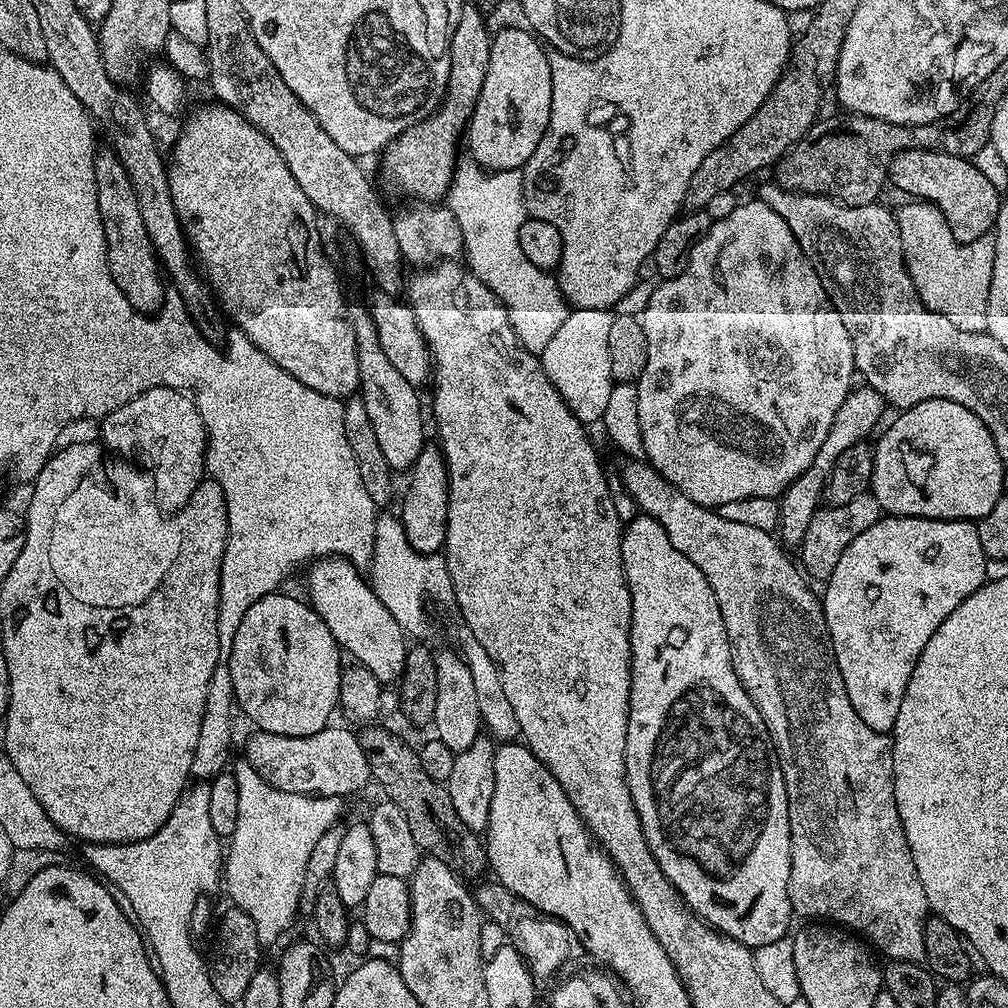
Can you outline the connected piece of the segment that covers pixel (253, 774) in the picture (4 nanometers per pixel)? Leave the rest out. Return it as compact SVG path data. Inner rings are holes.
M246 758L241 759L232 770L235 782L238 784L238 821L234 834L229 837L225 865L222 869L222 884L228 887L228 896L233 905L241 908L250 916L250 922L258 930L261 945L272 944L291 924L300 908L300 891L304 888L304 871L308 868L308 859L312 851L320 844L320 839L332 828L332 823L340 816L339 796L305 796L302 800L292 800L289 791L278 790L262 779ZM284 836L300 836L300 840L284 840Z

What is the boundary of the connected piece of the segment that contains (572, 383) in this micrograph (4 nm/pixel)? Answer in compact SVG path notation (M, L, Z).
M577 308L558 328L549 345L540 350L541 364L552 385L586 426L599 423L605 414L614 381L610 374L609 336L613 313L602 308Z

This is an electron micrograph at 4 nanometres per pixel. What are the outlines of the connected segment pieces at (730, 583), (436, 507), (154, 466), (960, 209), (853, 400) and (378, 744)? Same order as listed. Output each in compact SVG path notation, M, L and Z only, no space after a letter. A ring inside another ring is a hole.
M632 458L618 476L624 481L625 489L630 498L636 503L637 509L643 515L654 518L666 530L670 542L674 542L674 550L682 550L702 574L706 574L706 582L710 582L710 590L718 598L718 610L722 610L722 622L726 626L728 641L732 647L732 665L742 682L742 686L750 694L756 704L756 709L768 727L768 734L776 755L780 757L780 769L786 782L786 798L788 799L788 817L790 818L790 882L788 897L792 903L793 913L800 916L816 916L817 921L831 922L843 926L853 933L859 934L881 957L888 960L905 960L915 964L923 961L926 954L926 942L922 942L924 923L928 920L930 909L926 890L922 890L922 882L918 882L918 870L914 870L914 858L910 854L910 846L906 842L906 834L902 826L902 818L898 814L898 806L894 798L894 754L892 753L891 735L870 730L858 714L854 714L854 706L850 706L850 694L846 694L846 686L842 682L842 670L838 670L838 662L834 658L832 639L826 626L824 605L821 597L812 593L813 585L809 577L798 567L797 561L787 556L785 545L773 533L758 530L754 526L742 526L742 522L730 522L722 518L719 511L703 508L695 504L678 486L670 483L660 475L651 464L640 458Z
M425 443L412 463L410 475L412 481L404 492L404 505L398 509L398 515L410 546L414 546L416 552L428 556L443 549L448 525L448 464L435 443Z
M152 387L134 399L125 400L103 420L99 421L99 439L103 447L112 455L116 454L128 462L132 471L128 476L132 480L148 480L148 499L152 501L152 508L156 508L156 520L168 528L177 515L189 501L190 495L203 483L206 469L204 456L207 448L207 432L202 416L198 413L196 404L189 393L172 387Z
M904 149L892 156L888 181L905 197L934 204L946 218L951 236L959 244L980 240L995 225L1001 193L978 171L971 159L938 150Z
M867 386L857 387L848 393L846 402L838 406L838 414L834 414L834 426L830 426L830 434L826 434L826 442L814 454L814 462L779 497L780 522L778 525L778 536L785 545L798 546L804 540L806 526L810 526L810 518L814 518L817 508L821 507L824 487L828 481L830 470L834 470L834 462L850 446L867 441L872 431L877 431L876 423L880 415L886 409L886 401L876 393L873 388ZM860 388L860 389L859 389ZM876 428L876 429L875 429Z
M366 726L357 733L360 745L363 748L363 752L367 754L368 765L371 766L373 779L384 788L385 797L394 801L395 805L402 810L402 814L406 816L410 832L420 850L427 855L437 856L442 863L459 875L474 878L483 871L486 872L488 868L487 849L477 833L462 825L461 819L458 818L458 814L454 811L454 806L451 805L447 787L441 782L436 782L434 778L423 770L422 762L420 762L418 753L414 748L411 749L402 739L392 733L376 727Z

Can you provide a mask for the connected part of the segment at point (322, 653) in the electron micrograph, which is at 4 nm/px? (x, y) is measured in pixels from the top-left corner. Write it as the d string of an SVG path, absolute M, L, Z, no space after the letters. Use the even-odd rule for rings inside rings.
M273 590L265 596L258 596L248 605L246 618L238 622L238 634L230 650L230 682L234 682L235 703L256 723L261 732L286 734L287 736L309 736L329 727L332 711L337 711L340 702L340 674L342 649L336 643L330 626L322 622L320 615L312 609L311 603L287 596L284 590Z

